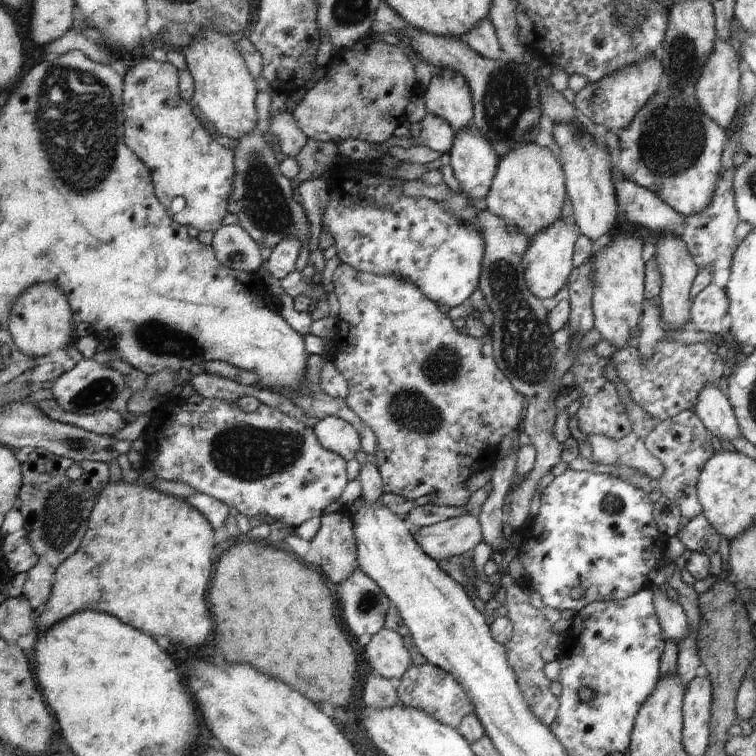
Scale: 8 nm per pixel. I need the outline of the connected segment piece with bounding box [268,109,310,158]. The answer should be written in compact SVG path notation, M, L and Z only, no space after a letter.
M282 110L269 116L269 131L279 138L281 150L288 157L297 158L309 141L309 136L300 128L295 113Z

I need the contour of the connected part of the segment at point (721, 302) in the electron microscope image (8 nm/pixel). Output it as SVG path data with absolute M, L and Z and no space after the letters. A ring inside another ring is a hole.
M710 283L691 304L691 320L695 330L718 334L722 331L722 319L728 314L728 296L724 289Z

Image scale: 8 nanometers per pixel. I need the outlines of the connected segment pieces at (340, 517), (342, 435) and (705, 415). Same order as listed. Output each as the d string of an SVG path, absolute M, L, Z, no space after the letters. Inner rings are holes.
M344 507L334 513L323 516L323 525L318 536L311 541L311 549L305 560L312 566L324 570L333 585L344 584L348 578L361 568L358 537L354 530L352 513Z
M328 416L318 420L315 430L328 450L337 451L347 460L356 460L364 449L360 431L346 419Z
M712 384L704 386L696 398L693 411L713 434L717 443L721 443L721 440L734 442L736 438L742 436L734 409L727 395L723 394L718 387Z

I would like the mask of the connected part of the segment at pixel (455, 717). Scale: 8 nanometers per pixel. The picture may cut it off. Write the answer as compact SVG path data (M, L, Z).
M430 662L421 665L414 664L404 674L404 678L393 679L393 681L398 687L400 698L405 706L422 708L448 726L459 729L463 717L474 713L475 706L472 704L471 698L468 698L466 691L460 686L460 681L456 675L450 674L437 664Z

